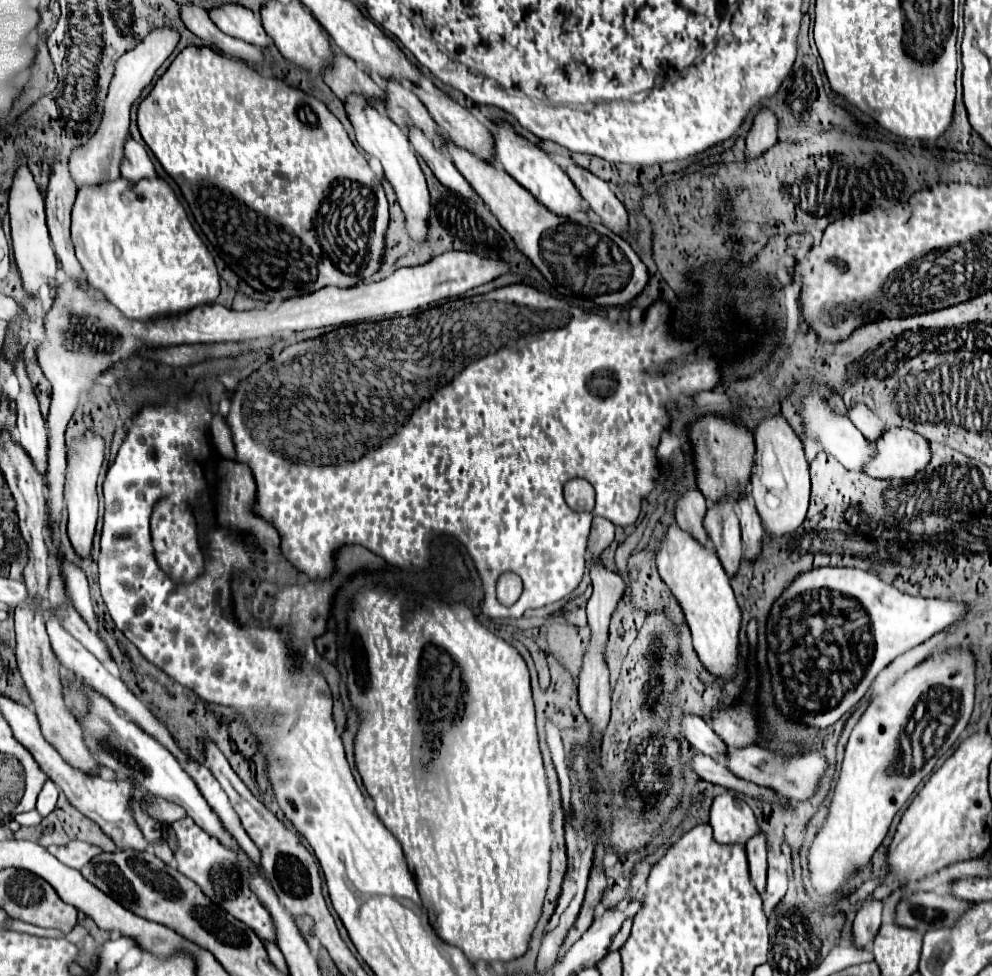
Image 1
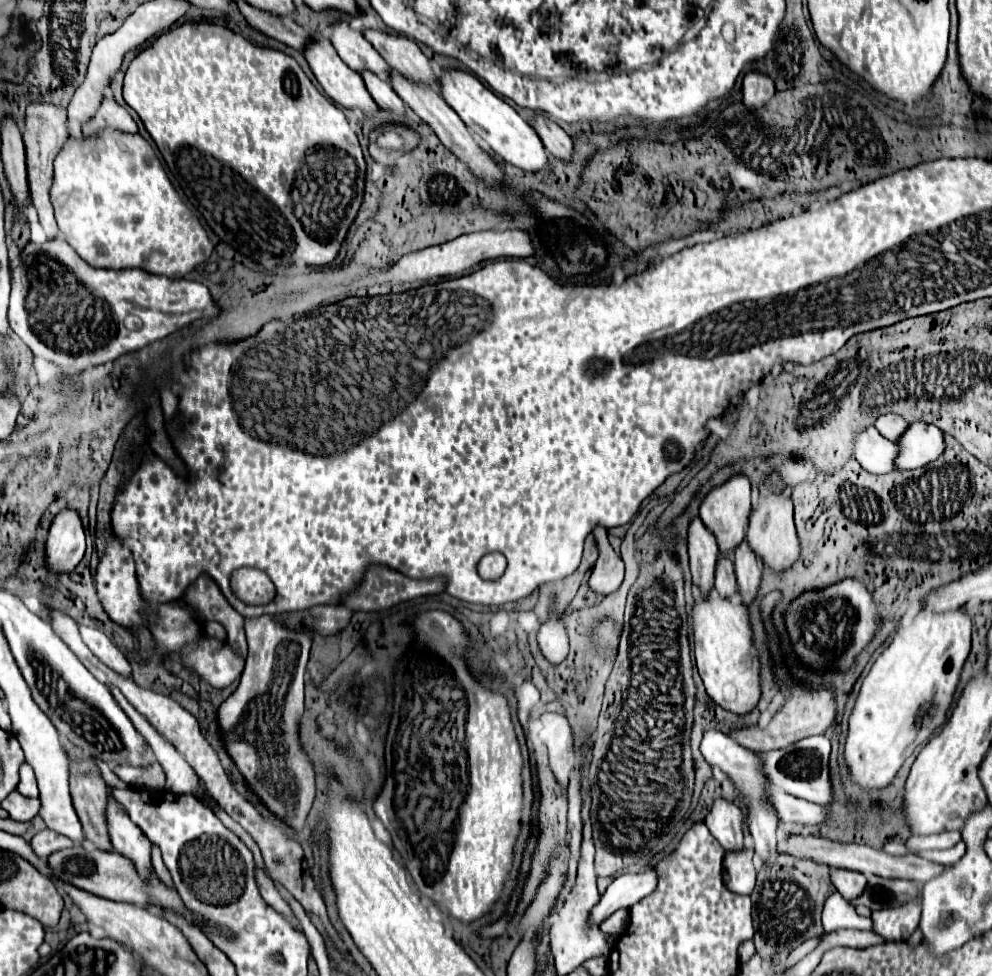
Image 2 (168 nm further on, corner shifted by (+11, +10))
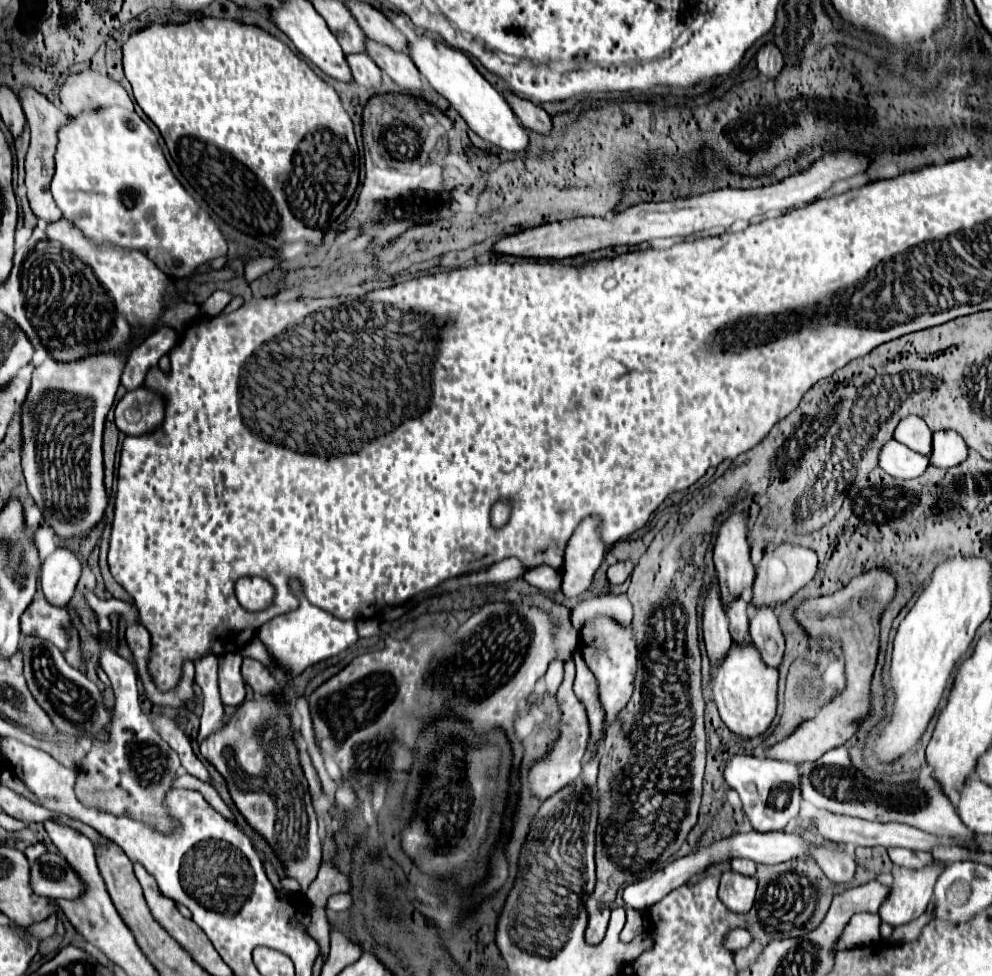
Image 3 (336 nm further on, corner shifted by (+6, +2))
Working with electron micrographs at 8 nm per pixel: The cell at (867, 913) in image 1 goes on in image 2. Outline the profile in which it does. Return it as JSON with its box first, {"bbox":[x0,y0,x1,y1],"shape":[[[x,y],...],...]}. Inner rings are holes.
{"bbox":[831,870,867,904],"shape":[[[831,870],[831,882],[849,904],[853,904],[867,886],[867,878],[853,870]]]}

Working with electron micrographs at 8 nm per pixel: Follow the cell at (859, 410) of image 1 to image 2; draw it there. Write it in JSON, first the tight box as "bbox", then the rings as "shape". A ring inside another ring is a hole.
{"bbox":[873,414,907,442],"shape":[[[885,414],[885,416],[875,418],[873,426],[877,428],[877,432],[879,432],[883,438],[887,438],[887,440],[893,442],[893,440],[897,440],[897,438],[905,432],[907,422],[905,422],[901,416],[897,416],[897,414]]]}

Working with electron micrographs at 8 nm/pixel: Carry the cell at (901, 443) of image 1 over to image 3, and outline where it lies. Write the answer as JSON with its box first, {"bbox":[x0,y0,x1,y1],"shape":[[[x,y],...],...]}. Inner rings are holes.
{"bbox":[930,430,968,468],"shape":[[[942,430],[934,432],[934,442],[932,442],[932,456],[930,464],[940,466],[940,468],[950,468],[968,458],[968,446],[964,444],[962,436],[952,430]]]}

